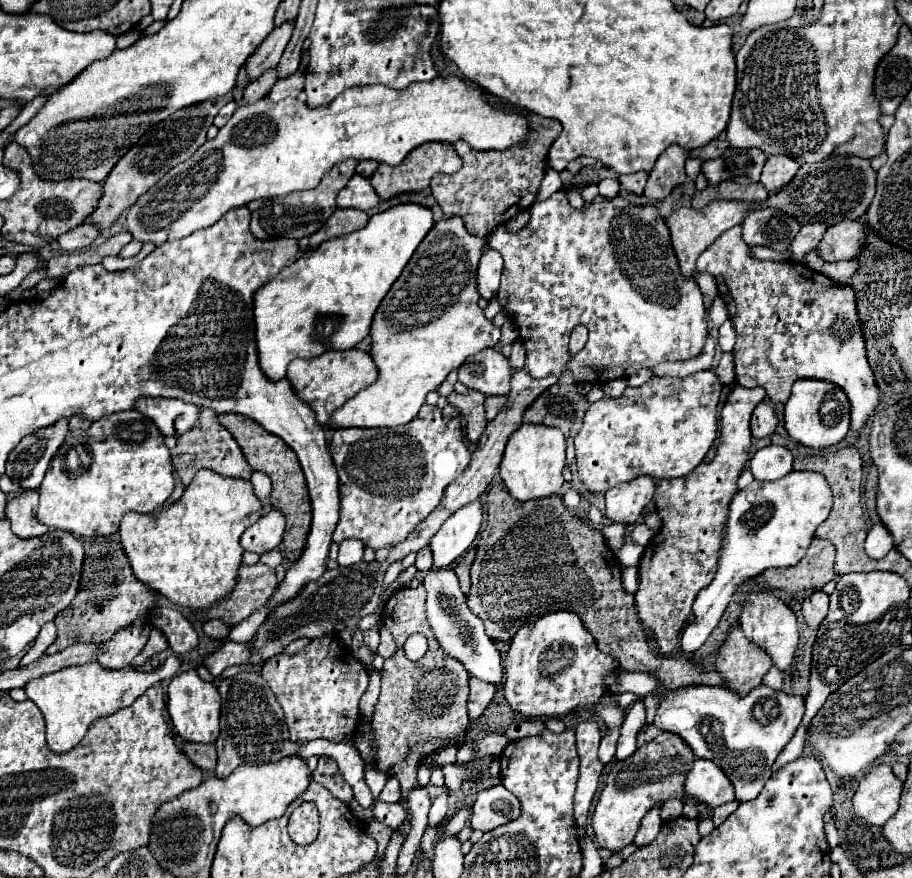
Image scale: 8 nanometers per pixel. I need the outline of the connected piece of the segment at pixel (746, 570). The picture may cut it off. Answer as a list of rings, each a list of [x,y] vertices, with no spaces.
[[[791,471],[783,479],[753,481],[737,491],[729,503],[729,515],[723,527],[717,575],[709,587],[699,591],[693,603],[695,621],[691,621],[681,633],[681,649],[693,653],[707,641],[743,579],[757,577],[771,567],[791,567],[799,563],[817,525],[827,519],[831,505],[831,489],[825,477],[815,471]]]

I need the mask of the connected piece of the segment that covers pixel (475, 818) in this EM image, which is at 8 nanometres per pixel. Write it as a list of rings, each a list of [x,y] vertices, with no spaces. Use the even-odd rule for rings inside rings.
[[[497,785],[477,793],[471,813],[471,827],[487,833],[493,831],[495,827],[515,821],[519,815],[521,815],[519,799],[503,785]]]

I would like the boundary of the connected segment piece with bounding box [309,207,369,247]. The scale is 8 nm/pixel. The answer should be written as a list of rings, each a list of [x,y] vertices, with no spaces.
[[[349,207],[347,209],[337,209],[325,221],[325,225],[309,237],[309,245],[317,247],[319,243],[323,243],[327,239],[349,235],[349,233],[365,227],[367,221],[369,221],[369,213],[365,213],[365,211],[357,211],[357,209],[349,209]]]

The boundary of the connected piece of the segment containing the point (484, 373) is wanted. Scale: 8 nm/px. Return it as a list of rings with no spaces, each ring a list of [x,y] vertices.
[[[483,349],[459,367],[459,381],[483,395],[507,395],[511,373],[513,369],[503,353]]]

